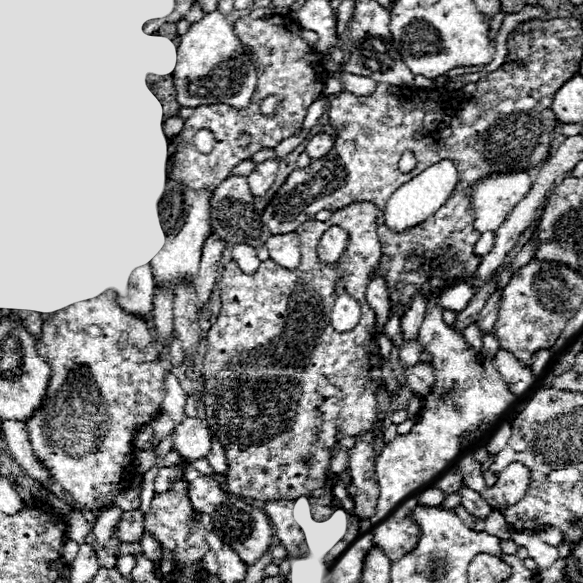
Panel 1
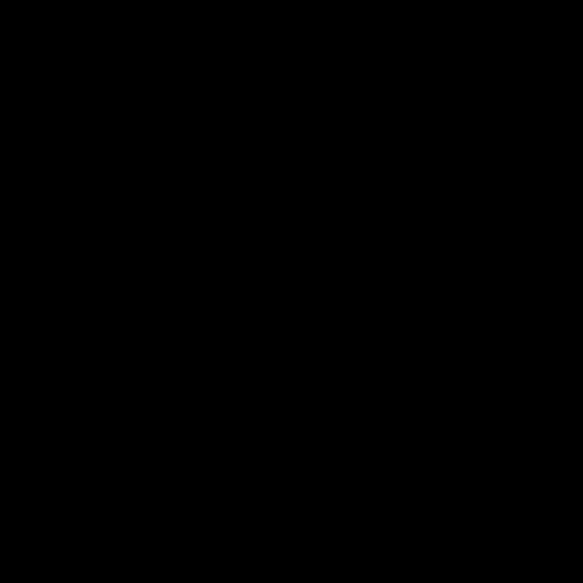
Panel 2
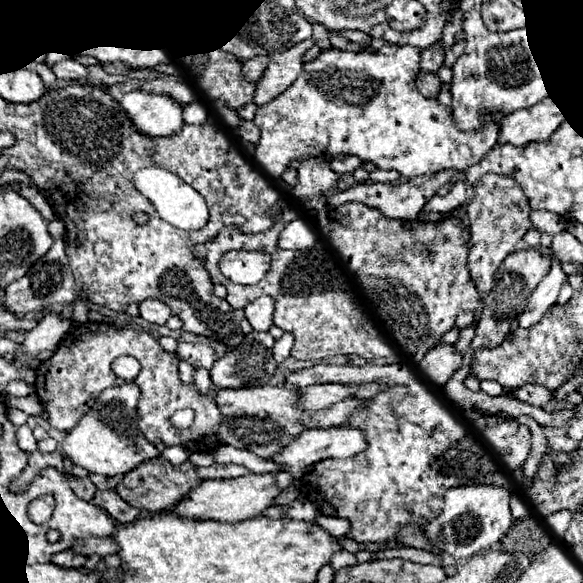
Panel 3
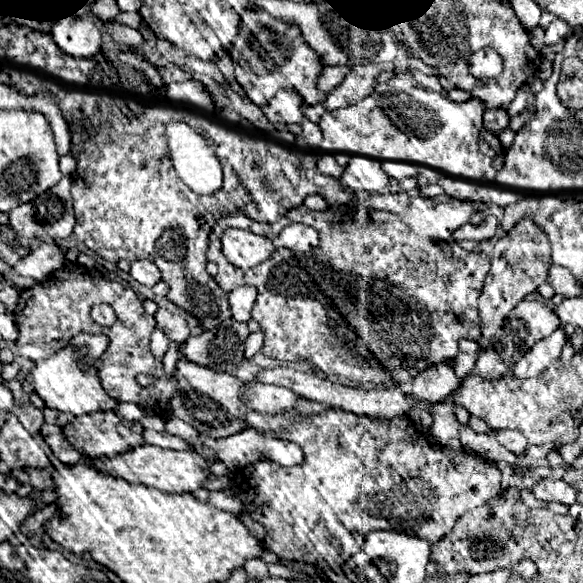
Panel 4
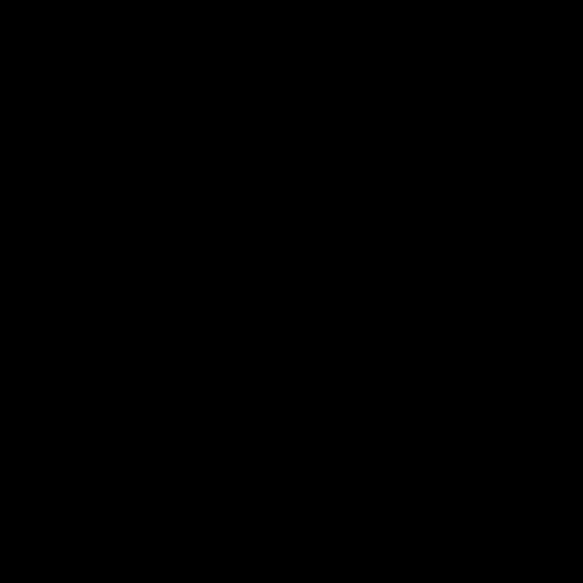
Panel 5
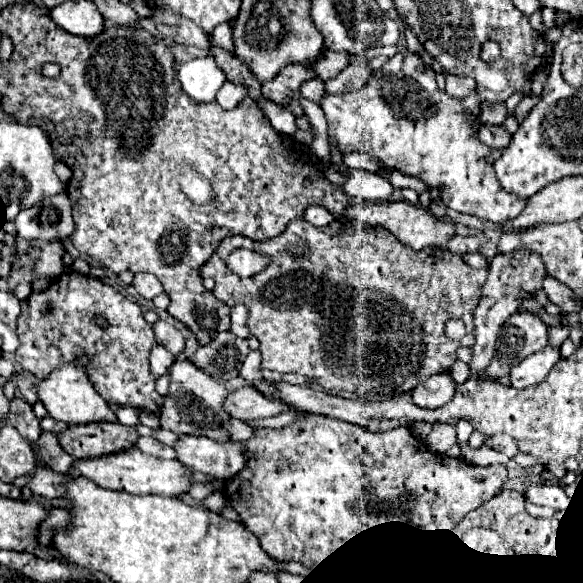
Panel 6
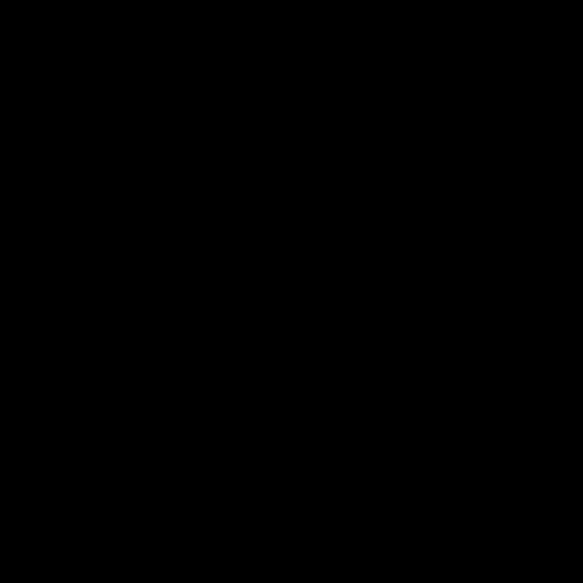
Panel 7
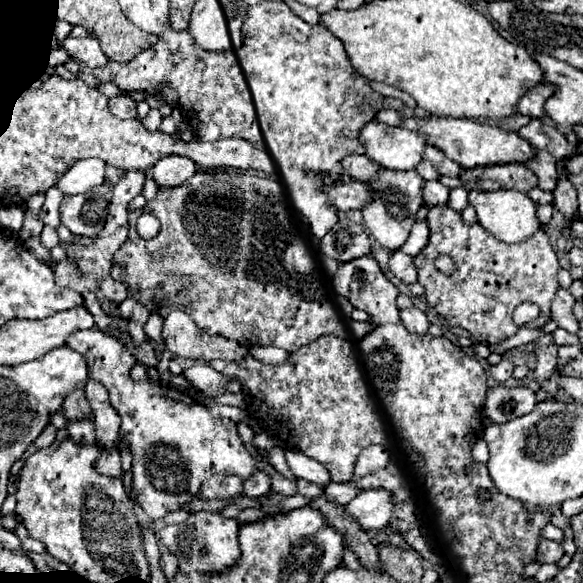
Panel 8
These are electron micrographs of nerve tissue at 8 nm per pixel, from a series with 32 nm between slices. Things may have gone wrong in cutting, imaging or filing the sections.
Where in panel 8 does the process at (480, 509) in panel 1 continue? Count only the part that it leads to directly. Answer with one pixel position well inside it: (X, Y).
(83, 430)

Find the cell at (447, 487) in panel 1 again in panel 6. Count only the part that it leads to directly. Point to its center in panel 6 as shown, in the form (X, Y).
(495, 137)

